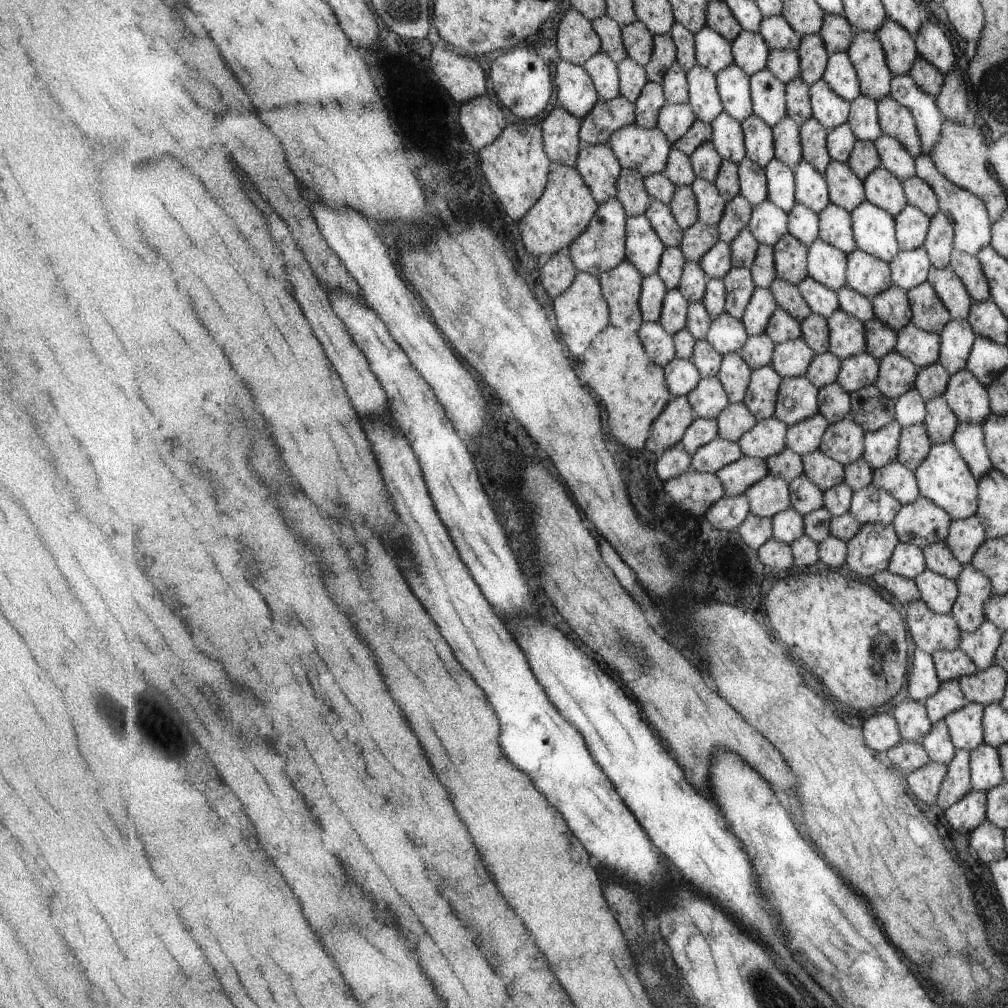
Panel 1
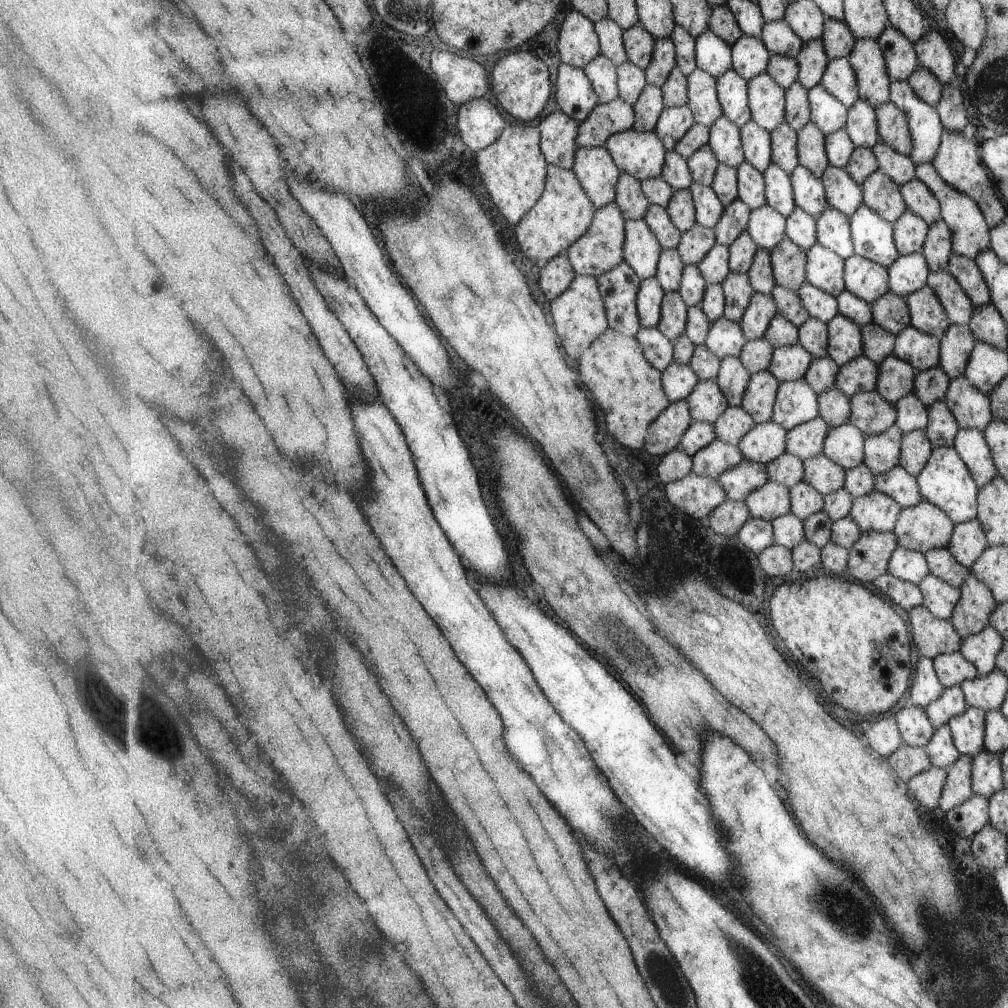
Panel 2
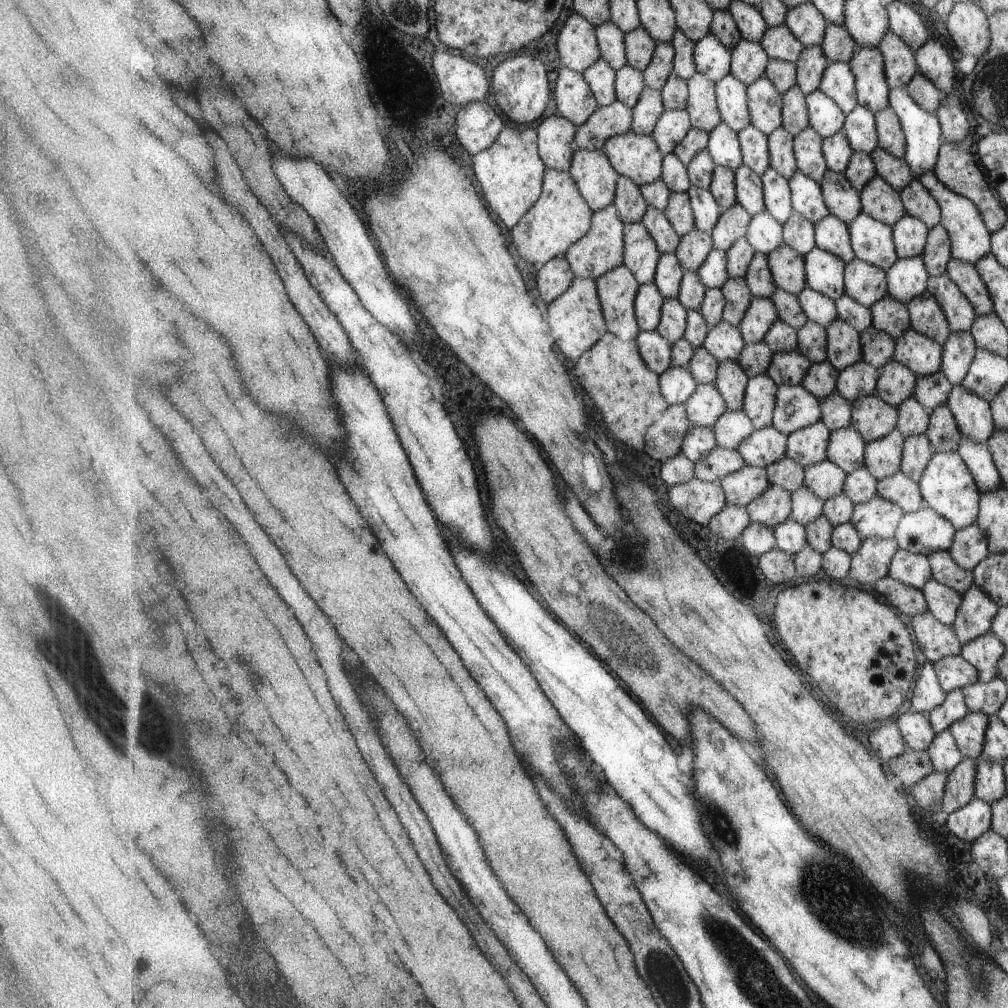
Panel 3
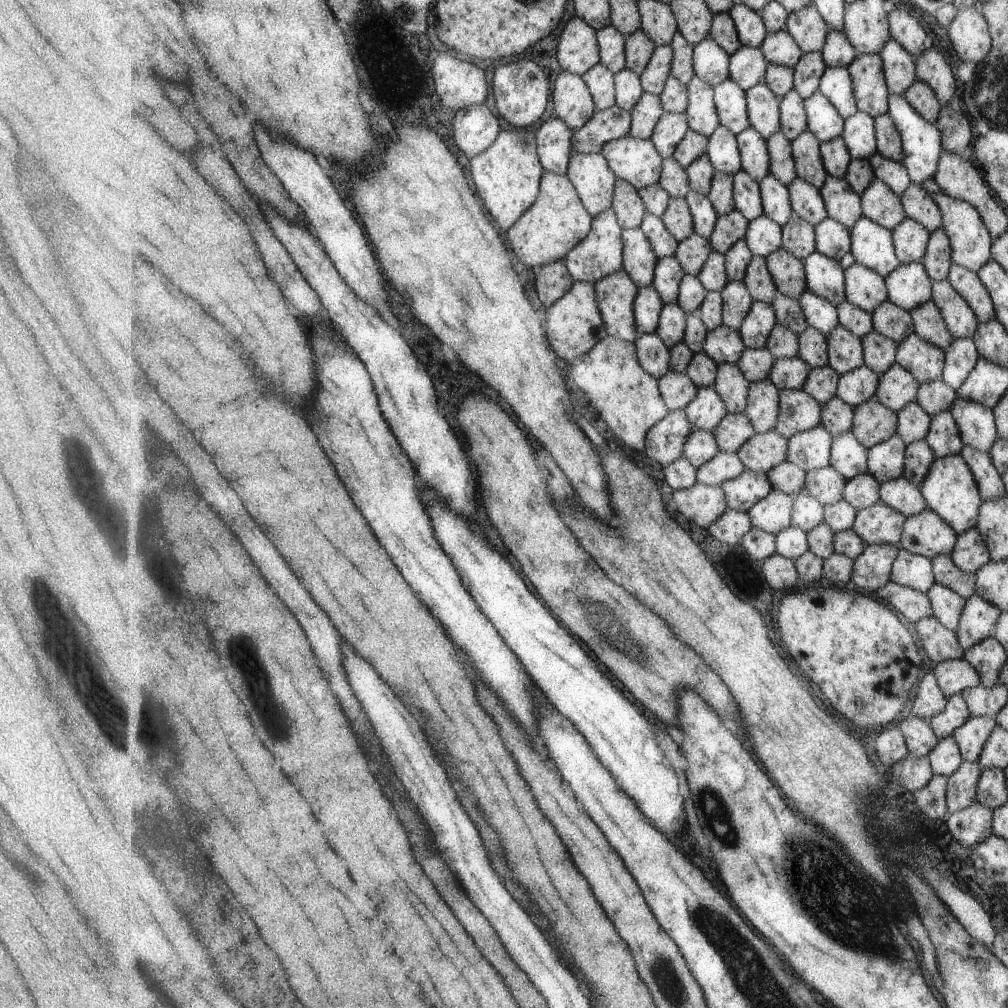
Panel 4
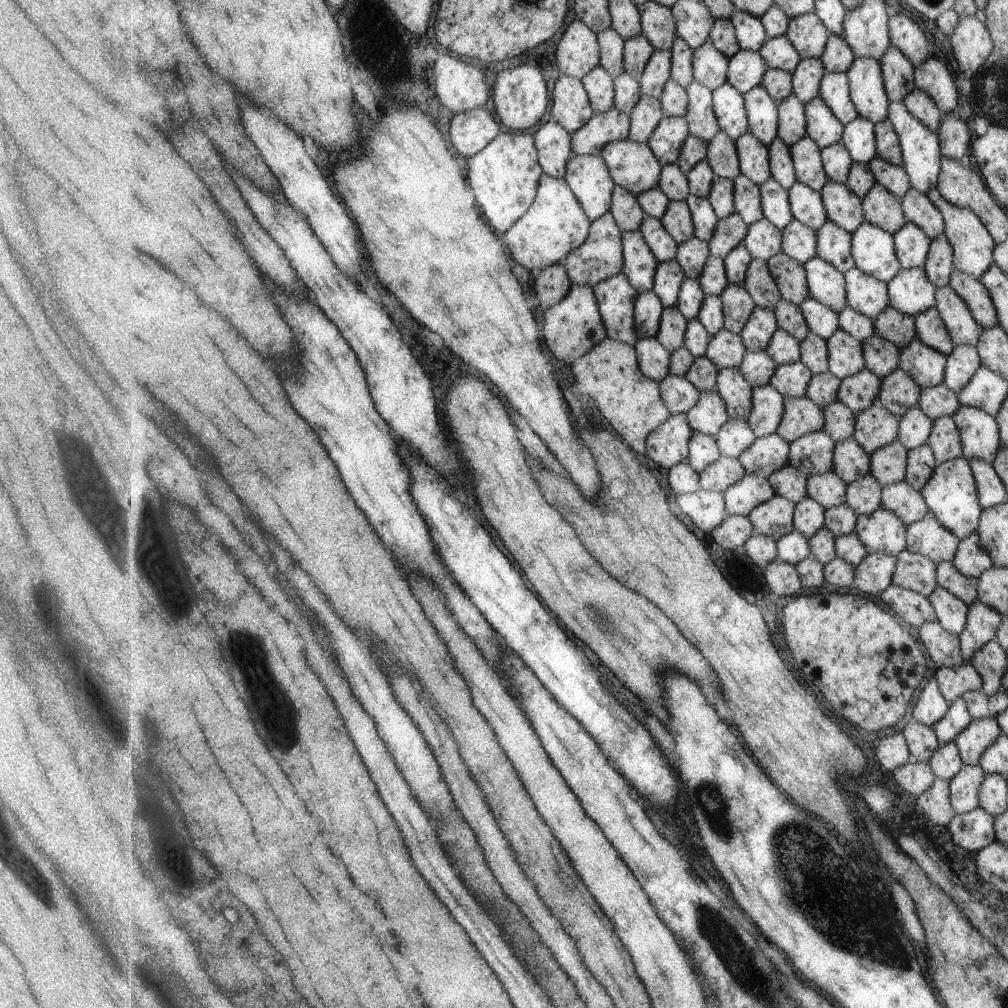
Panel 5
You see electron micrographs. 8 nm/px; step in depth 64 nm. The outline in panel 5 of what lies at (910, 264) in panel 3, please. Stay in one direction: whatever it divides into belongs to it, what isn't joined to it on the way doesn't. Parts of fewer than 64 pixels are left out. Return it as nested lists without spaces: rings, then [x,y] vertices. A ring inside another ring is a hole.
[[[918,267],[903,269],[888,283],[891,306],[915,318],[937,304],[937,286]]]

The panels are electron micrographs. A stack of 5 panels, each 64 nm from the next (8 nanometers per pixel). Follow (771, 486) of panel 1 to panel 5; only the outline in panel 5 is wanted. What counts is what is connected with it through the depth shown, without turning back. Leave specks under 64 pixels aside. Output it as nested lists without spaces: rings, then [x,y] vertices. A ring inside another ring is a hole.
[[[775,494],[769,501],[759,504],[748,516],[755,532],[779,541],[794,532],[796,504],[782,495]]]

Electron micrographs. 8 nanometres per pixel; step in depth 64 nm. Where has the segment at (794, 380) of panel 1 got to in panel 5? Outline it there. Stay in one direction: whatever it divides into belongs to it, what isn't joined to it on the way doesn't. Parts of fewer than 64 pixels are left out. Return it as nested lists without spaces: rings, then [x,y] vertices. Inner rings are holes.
[[[807,396],[785,397],[786,414],[778,433],[784,440],[793,443],[801,436],[821,431],[826,426],[824,411]]]

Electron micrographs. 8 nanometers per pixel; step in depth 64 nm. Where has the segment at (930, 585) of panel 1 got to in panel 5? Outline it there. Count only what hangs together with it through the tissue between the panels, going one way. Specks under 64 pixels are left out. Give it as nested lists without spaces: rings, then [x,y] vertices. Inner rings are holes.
[[[938,587],[930,597],[938,621],[948,632],[961,635],[966,630],[969,606],[949,590]]]

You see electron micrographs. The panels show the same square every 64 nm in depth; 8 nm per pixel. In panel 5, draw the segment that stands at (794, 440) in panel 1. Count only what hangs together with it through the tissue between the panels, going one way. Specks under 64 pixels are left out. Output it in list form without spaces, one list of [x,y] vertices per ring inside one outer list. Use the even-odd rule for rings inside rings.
[[[823,430],[801,436],[790,444],[790,463],[803,474],[815,475],[834,469],[836,441]]]

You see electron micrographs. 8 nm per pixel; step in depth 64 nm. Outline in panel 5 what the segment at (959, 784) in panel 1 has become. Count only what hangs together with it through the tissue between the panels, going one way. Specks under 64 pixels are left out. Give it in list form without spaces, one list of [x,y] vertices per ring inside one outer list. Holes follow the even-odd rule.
[[[964,764],[963,769],[950,781],[950,800],[958,814],[969,813],[980,807],[979,792],[985,770],[980,765]]]

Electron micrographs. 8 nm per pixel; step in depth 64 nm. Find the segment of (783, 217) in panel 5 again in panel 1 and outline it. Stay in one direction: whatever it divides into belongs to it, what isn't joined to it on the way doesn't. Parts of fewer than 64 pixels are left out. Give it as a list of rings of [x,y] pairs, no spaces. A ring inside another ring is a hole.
[[[775,158],[766,167],[769,199],[787,213],[798,204],[796,200],[796,175],[793,169]]]

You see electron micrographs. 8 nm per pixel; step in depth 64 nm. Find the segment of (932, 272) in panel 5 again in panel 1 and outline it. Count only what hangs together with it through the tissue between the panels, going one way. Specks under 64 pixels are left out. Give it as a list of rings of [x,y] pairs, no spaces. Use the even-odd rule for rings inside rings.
[[[940,211],[930,225],[924,248],[928,251],[931,263],[939,269],[950,266],[955,245],[955,228],[951,220]]]

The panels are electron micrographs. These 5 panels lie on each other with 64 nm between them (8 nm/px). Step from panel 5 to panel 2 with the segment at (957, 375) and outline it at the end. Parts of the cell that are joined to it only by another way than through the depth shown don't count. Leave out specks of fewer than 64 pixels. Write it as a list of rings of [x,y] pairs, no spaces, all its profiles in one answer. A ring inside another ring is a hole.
[[[953,323],[940,341],[940,368],[951,381],[965,376],[977,342],[971,328]]]

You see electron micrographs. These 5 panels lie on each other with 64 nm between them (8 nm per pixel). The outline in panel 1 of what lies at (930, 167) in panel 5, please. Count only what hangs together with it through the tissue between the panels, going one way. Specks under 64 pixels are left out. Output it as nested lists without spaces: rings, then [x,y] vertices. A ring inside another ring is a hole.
[[[909,73],[894,76],[891,95],[915,116],[924,147],[922,154],[930,155],[934,145],[941,139],[946,120],[936,98],[924,91]]]

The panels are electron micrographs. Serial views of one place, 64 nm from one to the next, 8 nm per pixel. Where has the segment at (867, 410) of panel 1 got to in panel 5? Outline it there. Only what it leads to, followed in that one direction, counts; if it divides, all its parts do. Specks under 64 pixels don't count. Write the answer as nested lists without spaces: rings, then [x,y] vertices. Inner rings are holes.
[[[878,398],[870,408],[856,416],[856,432],[853,438],[863,446],[867,453],[873,454],[879,448],[885,447],[897,440],[900,420],[901,418],[894,416]]]

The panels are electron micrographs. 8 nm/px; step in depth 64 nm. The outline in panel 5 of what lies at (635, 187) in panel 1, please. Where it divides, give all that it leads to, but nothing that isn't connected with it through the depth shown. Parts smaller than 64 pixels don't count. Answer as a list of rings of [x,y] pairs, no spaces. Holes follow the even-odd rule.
[[[619,185],[615,187],[610,212],[614,214],[622,232],[640,231],[641,224],[647,216],[642,205],[639,204],[638,195]]]

